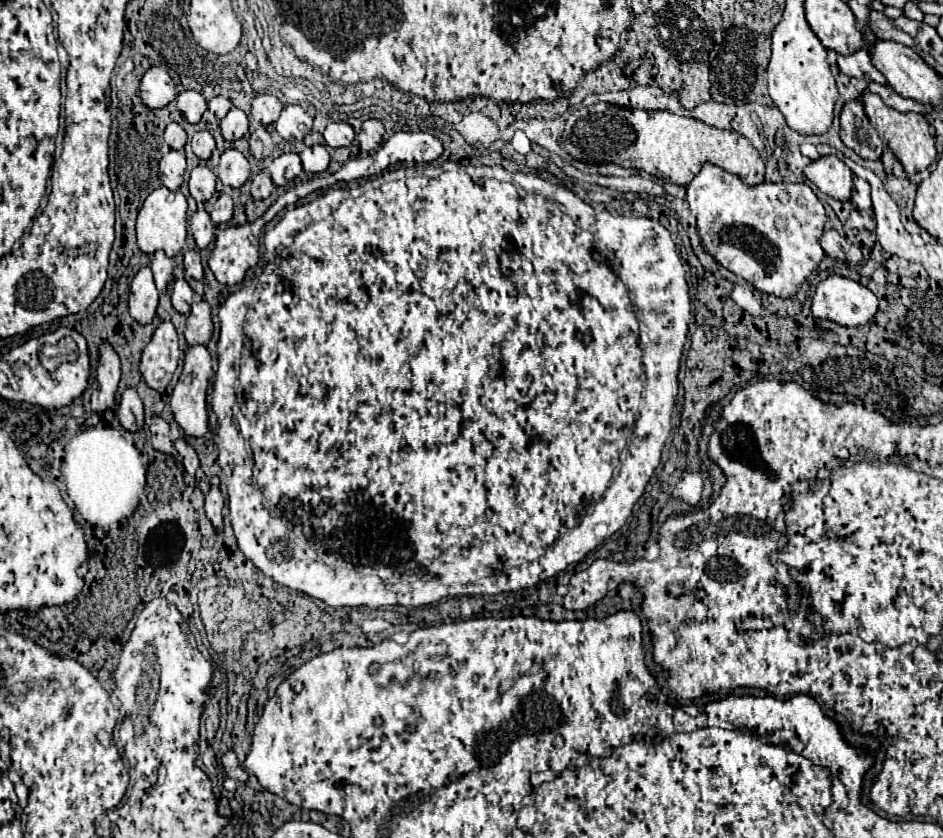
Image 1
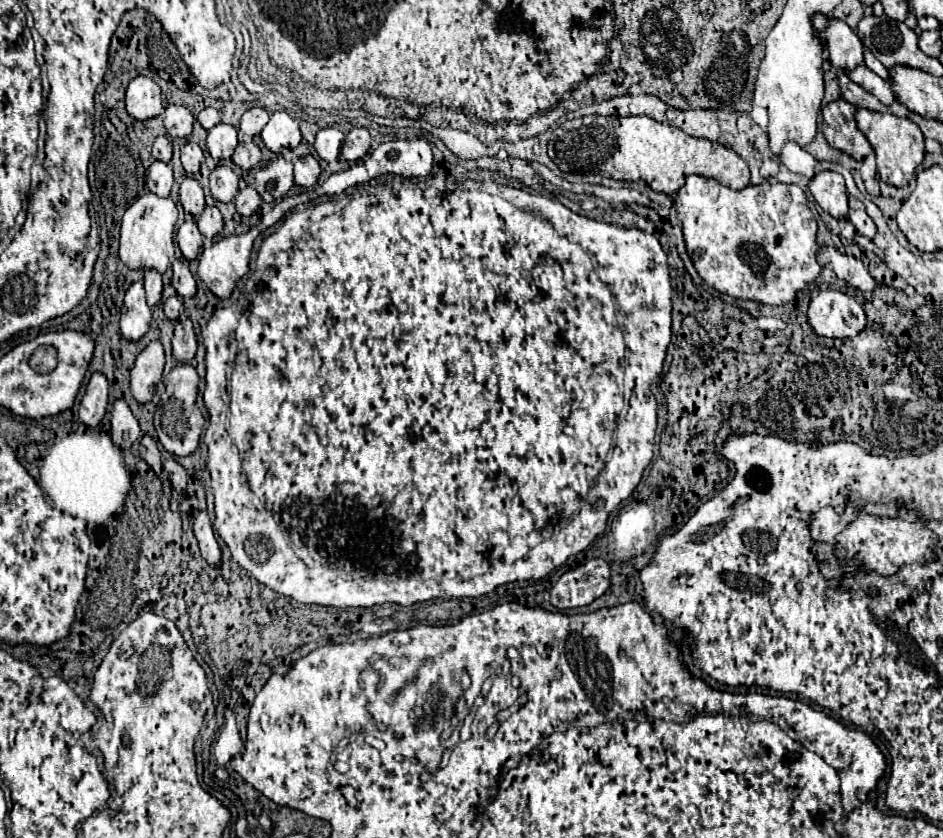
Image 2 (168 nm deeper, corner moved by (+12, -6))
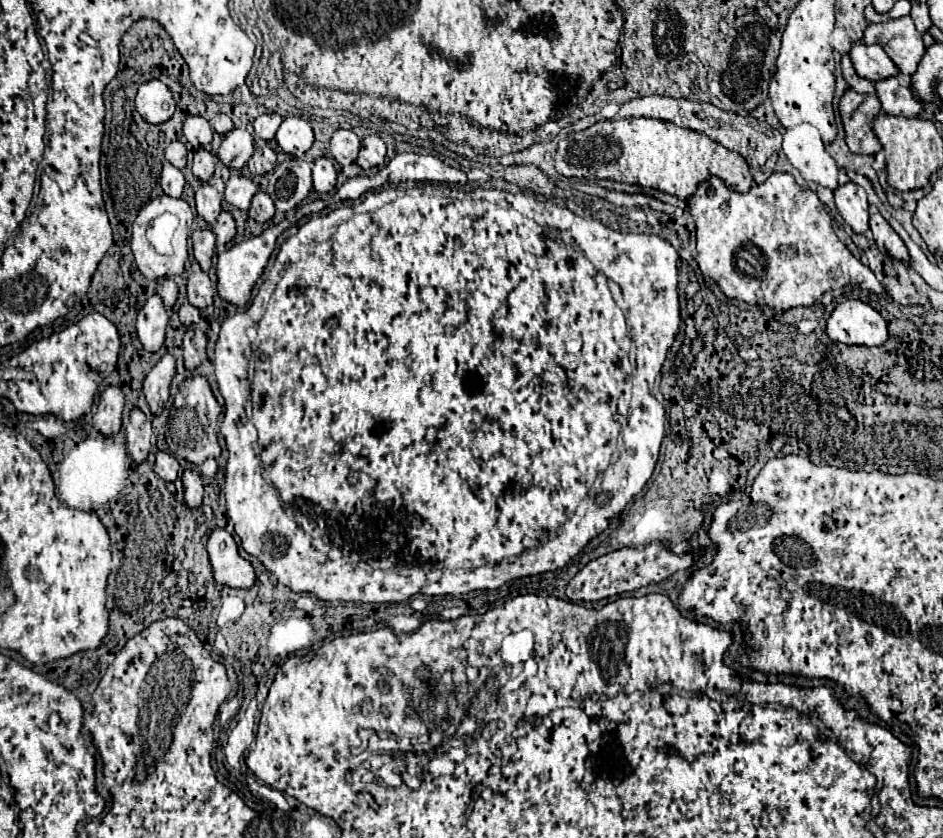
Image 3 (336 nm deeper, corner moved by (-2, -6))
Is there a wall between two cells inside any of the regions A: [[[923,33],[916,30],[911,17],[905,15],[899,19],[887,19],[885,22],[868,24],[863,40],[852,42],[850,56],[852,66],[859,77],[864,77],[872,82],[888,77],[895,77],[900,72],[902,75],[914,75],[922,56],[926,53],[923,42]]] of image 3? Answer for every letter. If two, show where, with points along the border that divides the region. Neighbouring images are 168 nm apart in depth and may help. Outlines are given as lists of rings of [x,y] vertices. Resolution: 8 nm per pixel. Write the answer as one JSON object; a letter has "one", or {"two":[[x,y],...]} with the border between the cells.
{"A":{"two":[[862,41],[877,43],[899,71]]}}

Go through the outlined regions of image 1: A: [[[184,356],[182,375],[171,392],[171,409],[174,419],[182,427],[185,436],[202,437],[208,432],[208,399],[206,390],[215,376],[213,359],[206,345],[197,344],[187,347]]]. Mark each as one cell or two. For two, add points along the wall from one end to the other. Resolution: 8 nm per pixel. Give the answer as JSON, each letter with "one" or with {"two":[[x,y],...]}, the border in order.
{"A":"one"}

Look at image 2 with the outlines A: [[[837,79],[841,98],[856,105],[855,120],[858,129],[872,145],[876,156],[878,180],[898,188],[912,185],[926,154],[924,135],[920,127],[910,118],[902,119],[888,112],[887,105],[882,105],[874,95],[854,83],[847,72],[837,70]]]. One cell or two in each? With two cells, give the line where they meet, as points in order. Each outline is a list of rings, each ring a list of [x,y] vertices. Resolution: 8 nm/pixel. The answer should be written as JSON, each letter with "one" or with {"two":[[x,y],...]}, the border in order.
{"A":{"two":[[857,108],[864,107],[887,112]]}}

